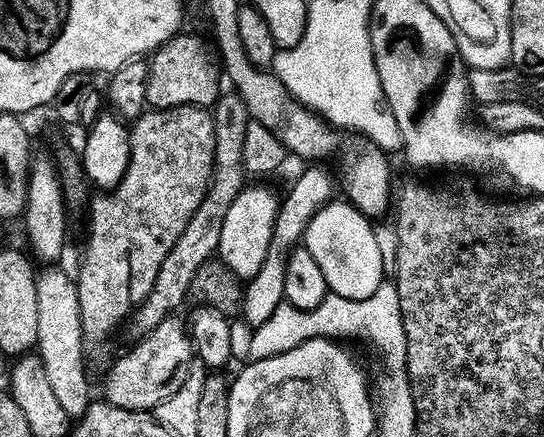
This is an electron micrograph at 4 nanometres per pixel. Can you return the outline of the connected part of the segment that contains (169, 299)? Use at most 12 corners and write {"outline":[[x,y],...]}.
{"outline":[[234,92],[217,97],[208,190],[166,252],[126,330],[144,338],[173,317],[210,261],[244,189],[250,120]]}

